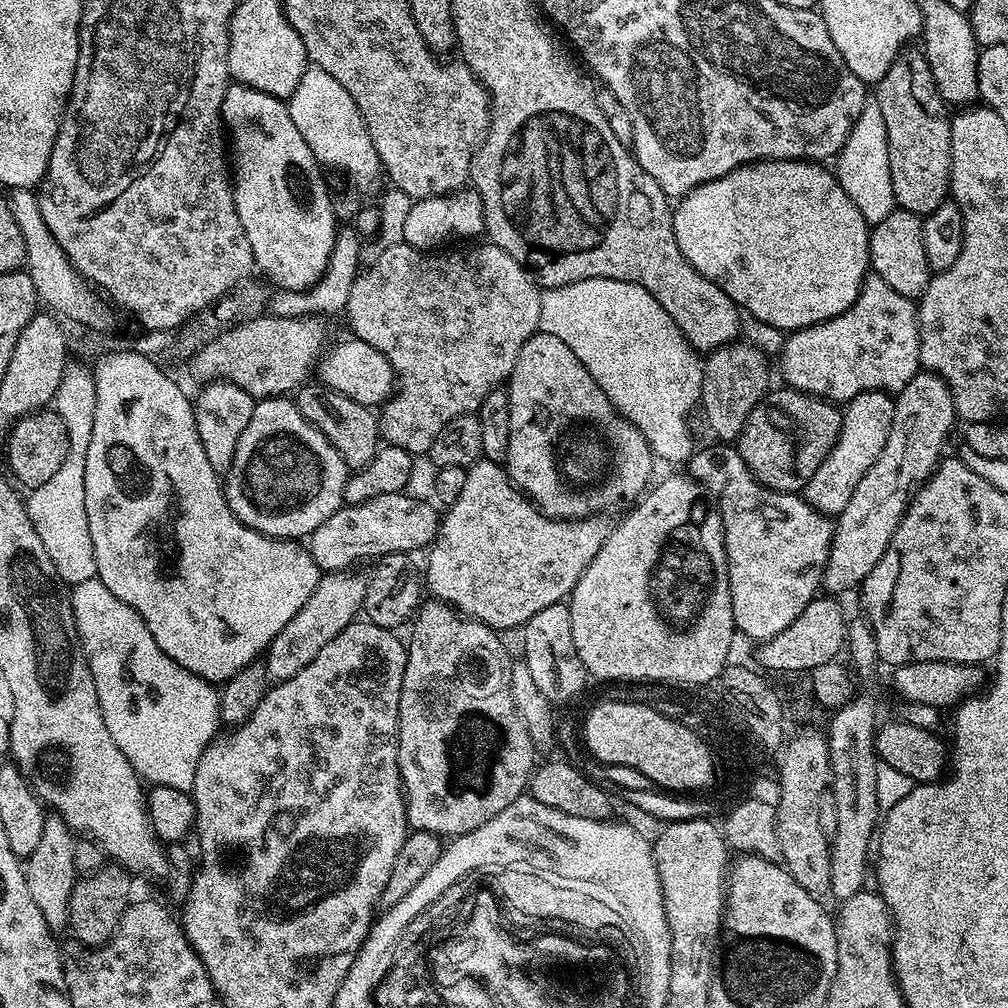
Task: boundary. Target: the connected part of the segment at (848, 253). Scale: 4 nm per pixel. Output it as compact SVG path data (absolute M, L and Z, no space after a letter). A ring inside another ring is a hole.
M758 160L750 164L743 164L735 168L730 174L722 178L714 178L705 184L699 184L693 192L689 192L675 205L672 214L674 238L683 254L710 282L714 282L725 292L737 308L748 312L756 320L769 324L772 328L781 328L784 334L797 332L800 328L809 328L815 324L826 322L838 314L842 314L858 298L864 277L870 271L868 262L868 234L870 225L858 214L858 206L850 202L846 190L842 190L839 180L831 171L828 172L823 163L810 160Z

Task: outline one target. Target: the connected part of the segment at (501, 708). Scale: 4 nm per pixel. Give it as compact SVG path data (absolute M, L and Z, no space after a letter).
M443 602L421 603L411 625L412 637L407 637L406 647L408 661L402 674L402 690L400 691L400 727L396 730L396 749L400 763L400 782L404 786L404 794L408 805L409 829L417 832L435 832L441 838L455 838L470 830L478 830L482 822L490 822L494 814L506 810L510 802L525 795L537 767L537 745L533 744L526 730L526 722L522 722L520 711L514 706L514 698L510 698L510 678L512 677L513 661L508 660L508 652L499 640L497 629L489 628L480 620L474 620L456 611L450 604Z

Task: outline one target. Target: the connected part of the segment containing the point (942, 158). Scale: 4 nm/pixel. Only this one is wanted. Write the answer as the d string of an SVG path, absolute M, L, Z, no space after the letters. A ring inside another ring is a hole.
M905 47L875 85L874 99L886 122L890 177L896 208L925 217L949 199L952 182L952 116L940 97L928 59L919 47Z

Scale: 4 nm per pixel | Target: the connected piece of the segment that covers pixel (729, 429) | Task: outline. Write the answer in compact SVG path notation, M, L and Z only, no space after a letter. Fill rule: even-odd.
M740 343L723 344L715 352L707 353L703 361L700 404L713 434L716 435L715 439L720 442L732 442L739 437L750 410L754 410L756 403L770 388L767 358L754 345Z

